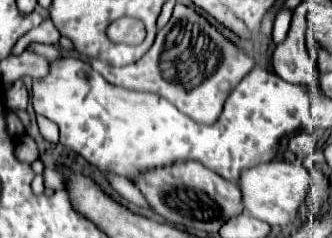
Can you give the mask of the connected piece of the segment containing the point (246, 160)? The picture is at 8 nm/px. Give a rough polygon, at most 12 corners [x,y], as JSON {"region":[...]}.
{"region":[[88,62],[34,80],[36,114],[100,172],[190,160],[230,182],[276,160],[304,86],[254,68],[220,118],[112,86]]}

